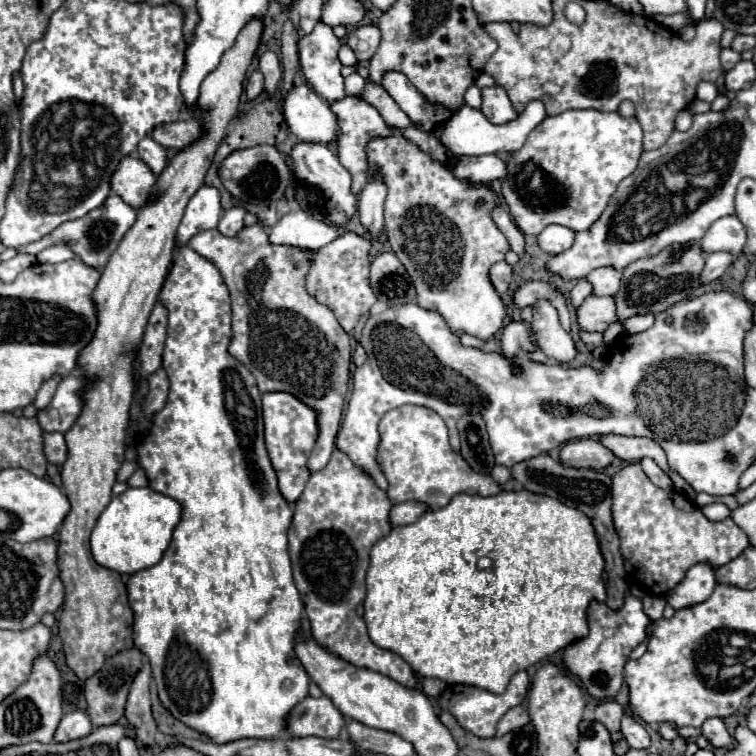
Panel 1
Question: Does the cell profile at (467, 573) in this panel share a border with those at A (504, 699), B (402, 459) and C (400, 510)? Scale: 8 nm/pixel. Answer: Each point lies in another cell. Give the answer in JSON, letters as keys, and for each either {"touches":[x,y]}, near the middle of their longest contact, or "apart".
{"A":{"touches":[487,689]},"B":{"touches":[465,493]},"C":{"touches":[413,522]}}

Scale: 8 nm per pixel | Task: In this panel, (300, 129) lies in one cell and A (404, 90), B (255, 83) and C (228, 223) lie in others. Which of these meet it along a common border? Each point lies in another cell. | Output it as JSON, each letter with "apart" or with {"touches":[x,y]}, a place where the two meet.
{"A":"apart","B":"apart","C":"apart"}

